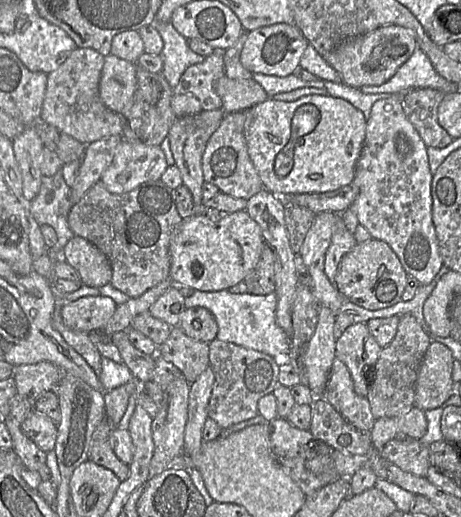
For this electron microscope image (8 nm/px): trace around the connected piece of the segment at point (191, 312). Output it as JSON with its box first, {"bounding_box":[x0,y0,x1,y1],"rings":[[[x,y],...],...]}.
{"bounding_box":[178,306,218,343],"rings":[[[200,306],[183,311],[178,326],[190,338],[206,343],[215,340],[218,332],[218,325],[213,314]]]}

